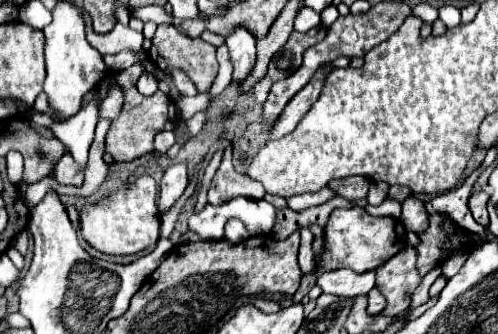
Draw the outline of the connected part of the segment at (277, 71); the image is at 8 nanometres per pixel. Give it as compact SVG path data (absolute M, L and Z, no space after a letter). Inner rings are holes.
M318 25L306 33L298 33L298 31L292 31L290 39L286 41L286 45L274 55L274 59L270 61L270 67L268 67L268 73L264 79L260 79L256 85L254 85L254 97L258 103L264 103L266 97L268 97L268 91L270 87L280 81L280 79L286 79L290 77L300 65L302 65L302 55L308 47L316 45L318 41L322 41L326 37L326 27L324 25Z

